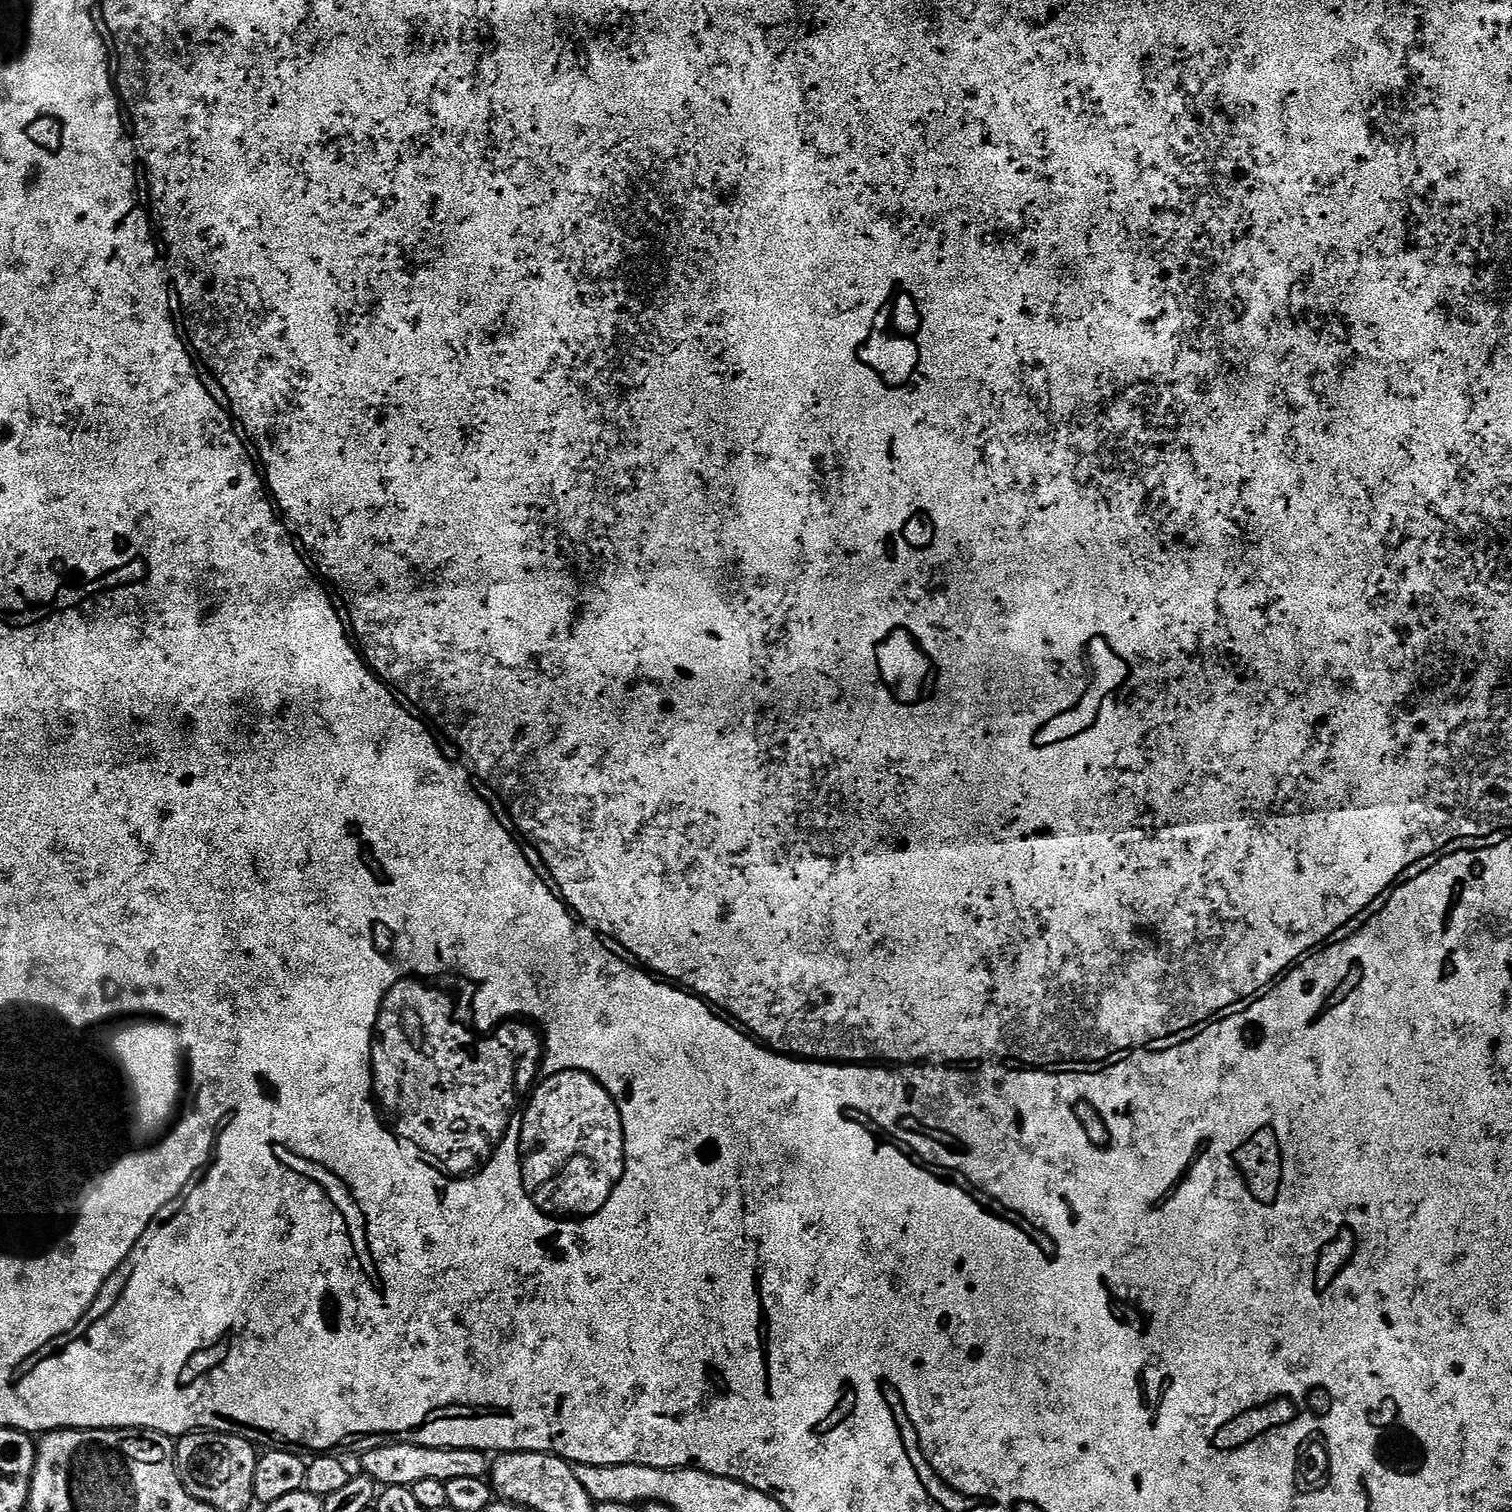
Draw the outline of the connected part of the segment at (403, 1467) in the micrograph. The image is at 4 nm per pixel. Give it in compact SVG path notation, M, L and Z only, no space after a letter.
M383 1444L380 1448L370 1448L363 1453L364 1468L363 1475L370 1477L380 1486L411 1486L414 1482L423 1482L426 1478L434 1478L434 1482L442 1482L449 1484L454 1478L485 1478L490 1472L490 1456L489 1453L480 1452L476 1448L427 1448L426 1446L418 1446L417 1444Z

